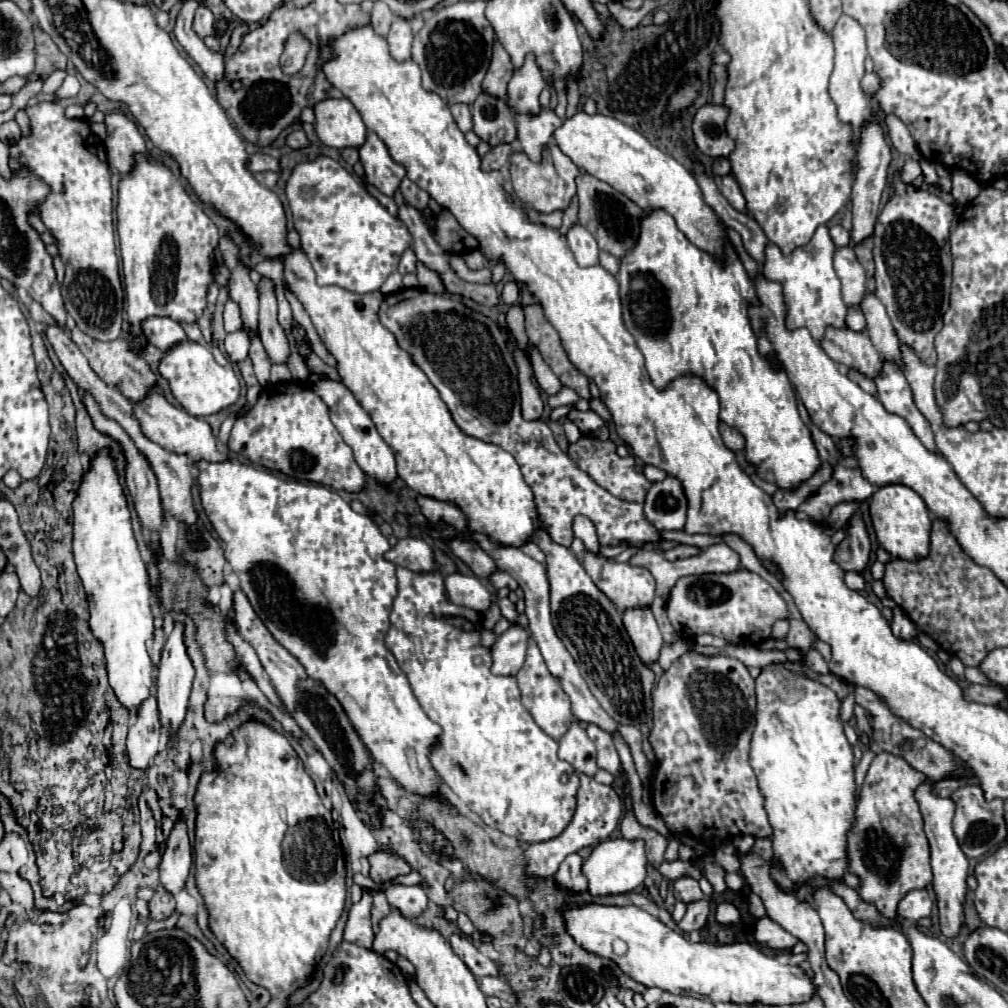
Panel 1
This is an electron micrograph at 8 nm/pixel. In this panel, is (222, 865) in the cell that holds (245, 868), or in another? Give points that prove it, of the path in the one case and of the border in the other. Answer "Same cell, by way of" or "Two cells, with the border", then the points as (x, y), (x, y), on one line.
Same cell, by way of (241, 855)

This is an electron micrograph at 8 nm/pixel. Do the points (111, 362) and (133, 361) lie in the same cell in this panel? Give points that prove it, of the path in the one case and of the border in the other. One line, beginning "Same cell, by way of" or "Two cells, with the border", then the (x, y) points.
Same cell, by way of (121, 356)

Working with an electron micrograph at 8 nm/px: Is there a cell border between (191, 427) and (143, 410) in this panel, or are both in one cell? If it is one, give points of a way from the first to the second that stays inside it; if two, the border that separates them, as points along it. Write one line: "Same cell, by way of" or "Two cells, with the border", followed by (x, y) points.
Same cell, by way of (183, 435), (173, 435), (147, 418)

